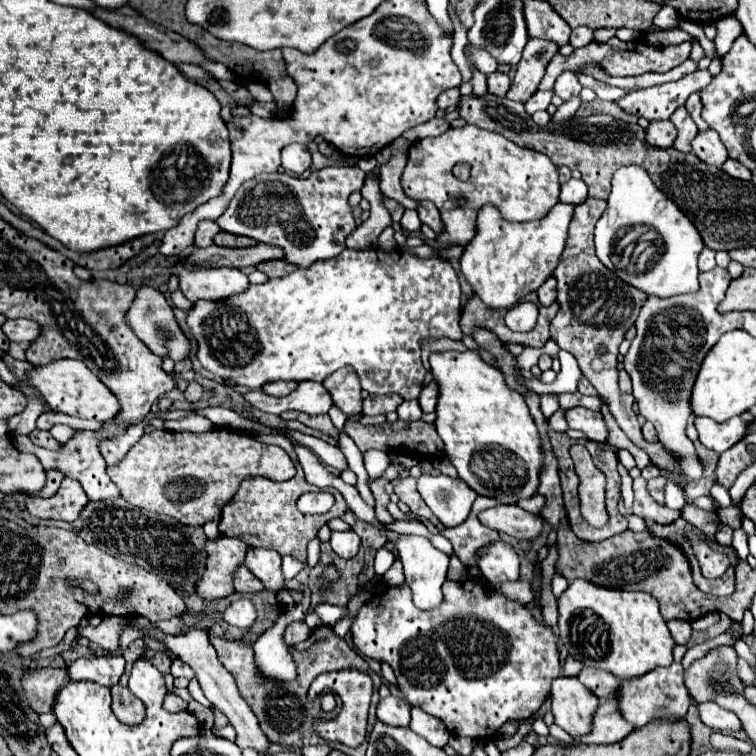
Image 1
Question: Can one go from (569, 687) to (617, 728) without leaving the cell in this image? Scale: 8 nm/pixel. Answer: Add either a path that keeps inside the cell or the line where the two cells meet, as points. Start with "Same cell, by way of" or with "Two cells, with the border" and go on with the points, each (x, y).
Two cells, with the border (577, 740), (581, 735), (591, 732), (592, 718), (595, 714), (595, 711), (597, 710), (599, 699)

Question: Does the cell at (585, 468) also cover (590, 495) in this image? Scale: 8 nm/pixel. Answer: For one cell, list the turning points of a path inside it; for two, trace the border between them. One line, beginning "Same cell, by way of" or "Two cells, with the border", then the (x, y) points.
Same cell, by way of (588, 482)

